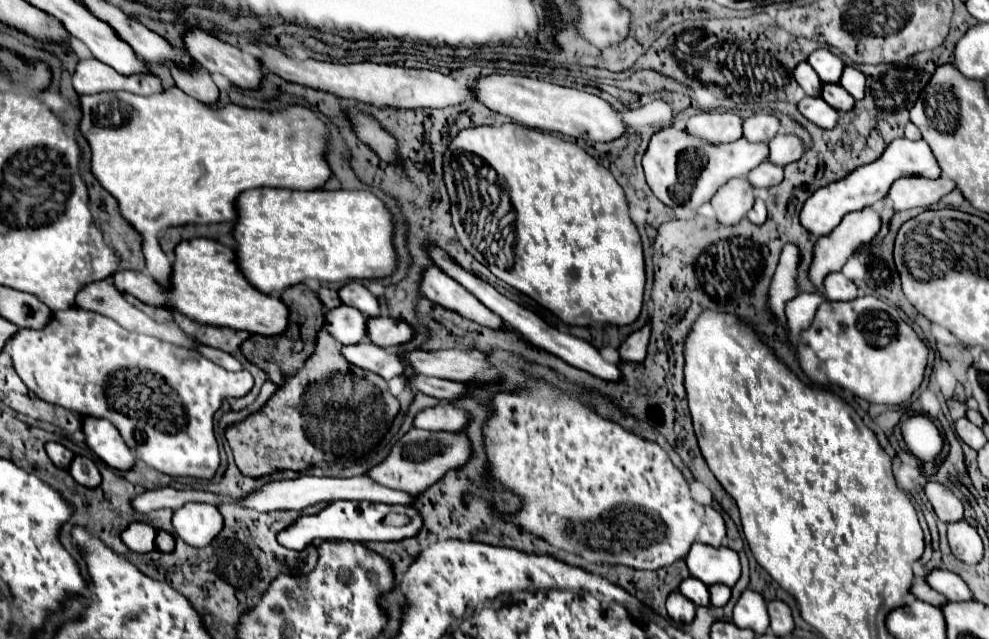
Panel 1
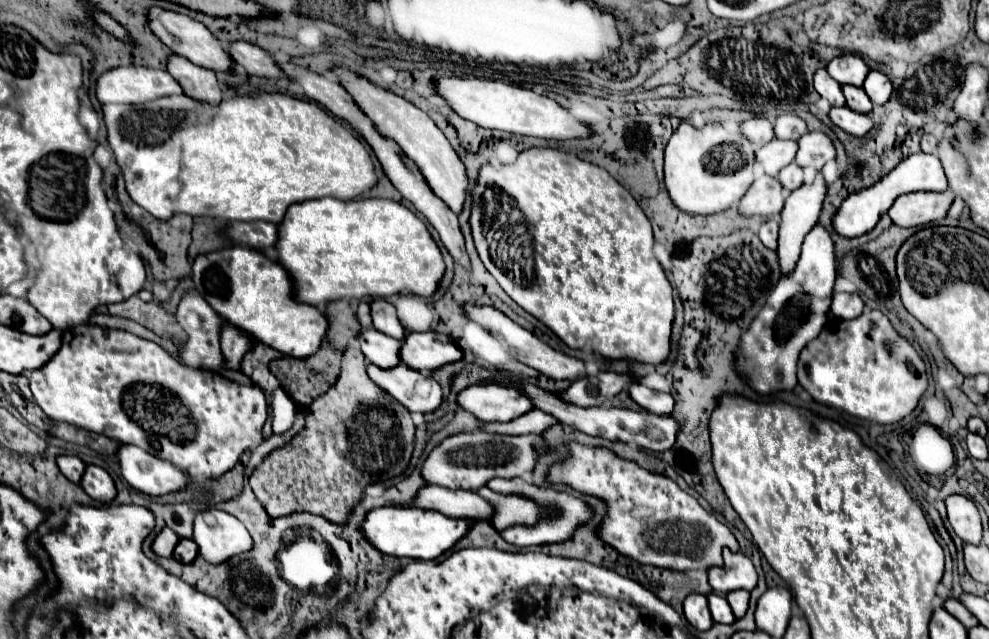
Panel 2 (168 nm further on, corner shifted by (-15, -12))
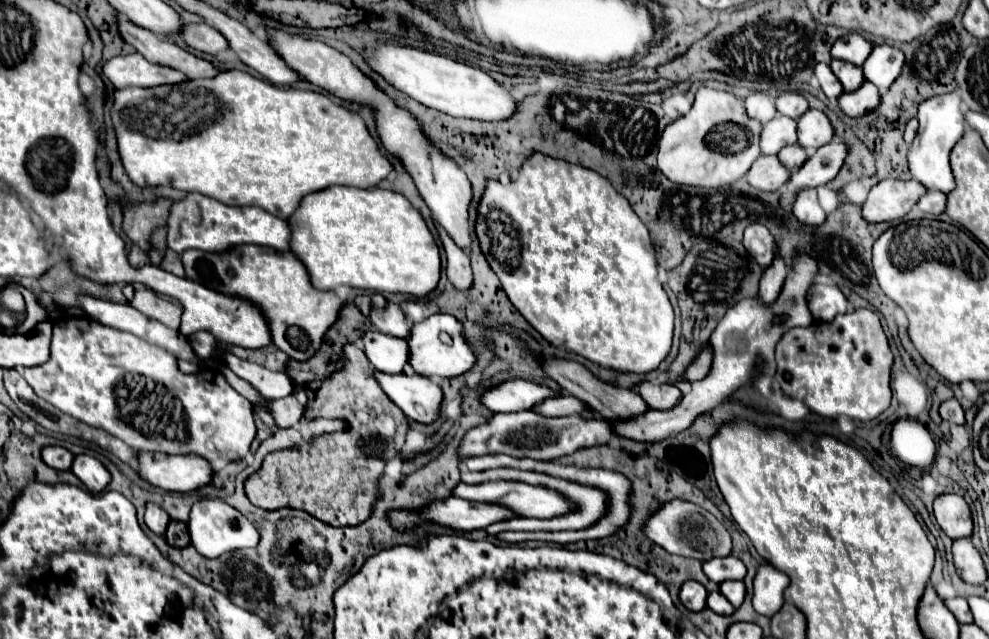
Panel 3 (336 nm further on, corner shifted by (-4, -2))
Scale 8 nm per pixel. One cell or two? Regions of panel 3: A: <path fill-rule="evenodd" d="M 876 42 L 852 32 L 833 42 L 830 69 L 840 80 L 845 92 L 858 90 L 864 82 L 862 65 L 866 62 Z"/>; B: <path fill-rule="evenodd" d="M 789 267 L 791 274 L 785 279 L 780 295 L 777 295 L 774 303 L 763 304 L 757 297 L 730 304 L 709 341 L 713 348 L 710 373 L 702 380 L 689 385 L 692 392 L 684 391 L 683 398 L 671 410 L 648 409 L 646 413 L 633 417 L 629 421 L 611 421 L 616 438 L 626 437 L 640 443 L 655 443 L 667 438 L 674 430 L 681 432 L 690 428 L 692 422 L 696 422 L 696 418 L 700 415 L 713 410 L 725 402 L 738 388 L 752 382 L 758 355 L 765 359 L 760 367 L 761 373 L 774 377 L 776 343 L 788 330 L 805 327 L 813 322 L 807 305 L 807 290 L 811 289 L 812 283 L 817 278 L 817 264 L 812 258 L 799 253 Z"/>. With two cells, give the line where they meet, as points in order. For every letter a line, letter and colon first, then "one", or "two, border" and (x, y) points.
A: two, border (831, 59), (844, 59), (860, 66)
B: one

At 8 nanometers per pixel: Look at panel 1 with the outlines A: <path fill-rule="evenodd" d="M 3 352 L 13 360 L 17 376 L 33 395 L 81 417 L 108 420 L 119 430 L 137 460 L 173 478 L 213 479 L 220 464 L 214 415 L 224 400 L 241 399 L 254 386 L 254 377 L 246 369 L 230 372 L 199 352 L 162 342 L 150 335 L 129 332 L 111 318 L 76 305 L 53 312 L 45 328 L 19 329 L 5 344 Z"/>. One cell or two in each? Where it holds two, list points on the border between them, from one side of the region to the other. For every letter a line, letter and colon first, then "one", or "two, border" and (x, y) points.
A: one

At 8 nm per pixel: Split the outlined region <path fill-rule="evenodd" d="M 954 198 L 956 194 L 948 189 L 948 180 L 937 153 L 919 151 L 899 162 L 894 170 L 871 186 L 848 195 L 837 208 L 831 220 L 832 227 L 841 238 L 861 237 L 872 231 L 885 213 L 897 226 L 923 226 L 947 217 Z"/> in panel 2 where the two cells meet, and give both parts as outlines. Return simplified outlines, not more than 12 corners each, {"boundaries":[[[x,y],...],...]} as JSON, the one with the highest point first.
{"boundaries":[[[919,151],[848,195],[831,220],[841,238],[877,226],[897,197],[943,192],[937,153]],[[909,192],[888,216],[897,226],[923,226],[947,217],[956,194]]]}

